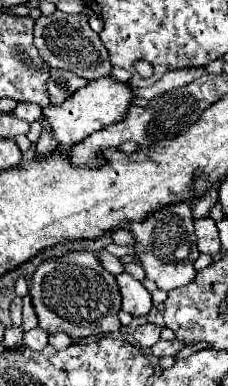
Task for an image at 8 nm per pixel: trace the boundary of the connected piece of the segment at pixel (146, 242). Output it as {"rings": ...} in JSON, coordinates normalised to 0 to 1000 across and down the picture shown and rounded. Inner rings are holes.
{"rings":[[[829,526],[741,531],[689,552],[654,557],[618,578],[575,578],[575,598],[601,624],[592,645],[601,645],[601,666],[627,687],[636,718],[671,723],[697,749],[750,754],[750,749],[829,738],[855,723],[864,702],[855,702],[846,681],[873,666],[873,645],[864,645],[846,557],[838,557]]]}

